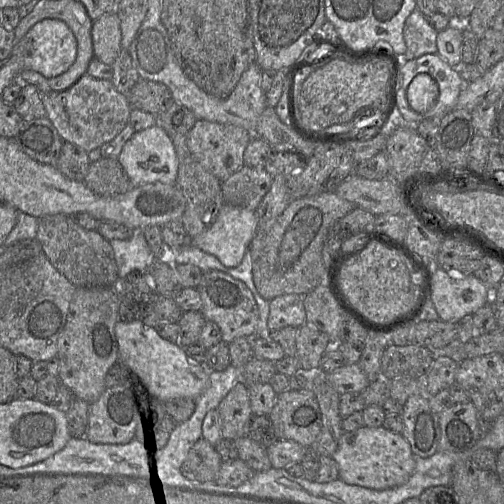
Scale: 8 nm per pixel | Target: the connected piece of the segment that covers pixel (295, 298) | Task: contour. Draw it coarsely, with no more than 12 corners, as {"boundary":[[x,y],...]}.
{"boundary":[[303,296],[269,301],[270,332],[305,323]]}

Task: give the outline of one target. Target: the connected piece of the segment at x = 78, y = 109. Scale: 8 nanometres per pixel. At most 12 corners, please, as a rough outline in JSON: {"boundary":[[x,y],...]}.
{"boundary":[[85,74],[43,95],[62,140],[86,152],[129,124],[111,80]]}

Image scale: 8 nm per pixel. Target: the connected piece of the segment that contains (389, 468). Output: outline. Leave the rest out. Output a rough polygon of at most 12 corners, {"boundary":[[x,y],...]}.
{"boundary":[[383,426],[343,432],[338,478],[389,489],[407,482],[415,457]]}

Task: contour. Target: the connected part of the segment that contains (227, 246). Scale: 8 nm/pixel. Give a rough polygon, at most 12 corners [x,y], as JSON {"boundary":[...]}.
{"boundary":[[224,203],[187,243],[233,268],[257,230],[256,210]]}

